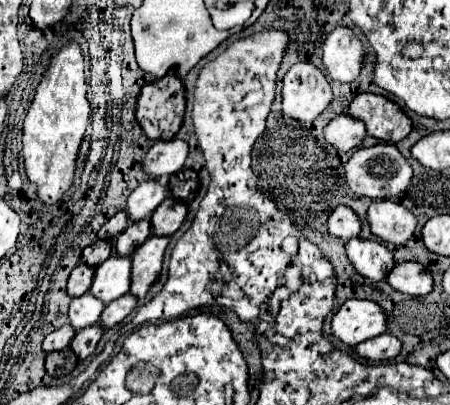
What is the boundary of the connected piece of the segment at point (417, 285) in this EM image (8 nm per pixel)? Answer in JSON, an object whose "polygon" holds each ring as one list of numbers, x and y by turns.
{"polygon":[[397,263,389,273,387,283,407,295,427,295,433,291,433,275,421,263]]}

